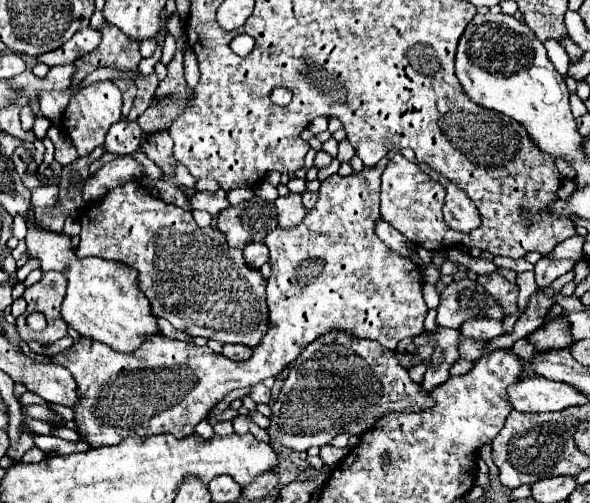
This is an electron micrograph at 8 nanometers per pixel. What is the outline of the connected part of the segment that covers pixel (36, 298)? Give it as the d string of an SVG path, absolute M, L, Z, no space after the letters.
M44 272L42 280L28 286L24 292L24 298L28 302L26 312L44 312L48 326L44 332L34 334L26 328L26 322L20 322L20 316L16 318L16 328L20 332L20 338L24 344L30 340L36 340L40 346L52 344L60 338L64 338L64 318L60 313L62 301L66 294L66 276L64 272Z

